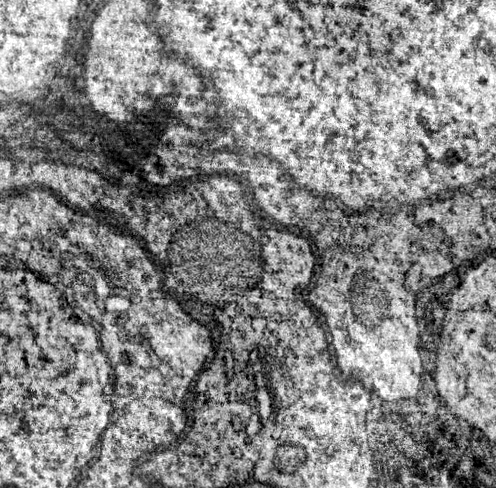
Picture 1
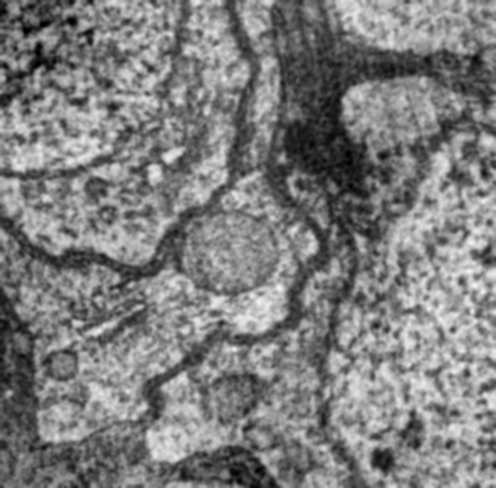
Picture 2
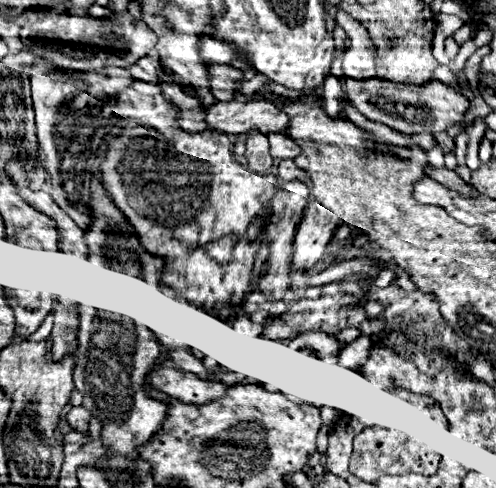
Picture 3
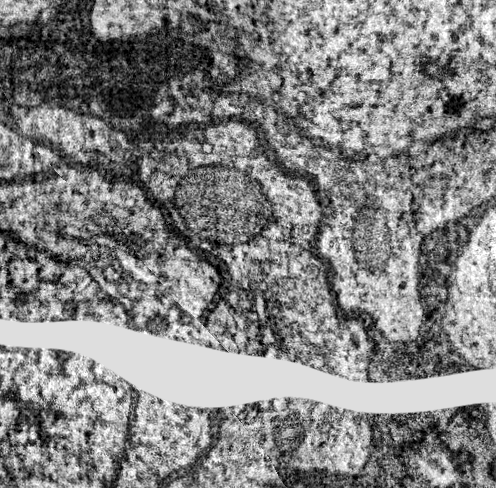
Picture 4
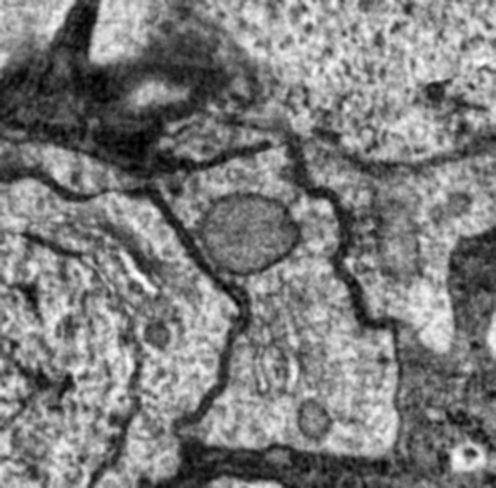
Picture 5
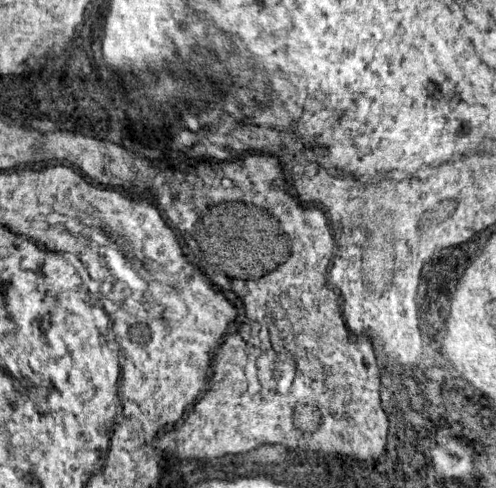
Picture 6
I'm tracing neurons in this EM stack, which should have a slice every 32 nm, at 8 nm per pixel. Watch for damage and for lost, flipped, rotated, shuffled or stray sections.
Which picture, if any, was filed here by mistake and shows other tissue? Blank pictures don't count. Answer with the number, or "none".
3

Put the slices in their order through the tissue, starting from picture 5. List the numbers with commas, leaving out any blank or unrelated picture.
5, 6, 4, 2, 1

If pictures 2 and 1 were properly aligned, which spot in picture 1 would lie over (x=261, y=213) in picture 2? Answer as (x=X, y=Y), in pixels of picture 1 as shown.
(x=182, y=217)

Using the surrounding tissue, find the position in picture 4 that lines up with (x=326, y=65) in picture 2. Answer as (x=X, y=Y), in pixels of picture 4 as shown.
(x=64, y=50)

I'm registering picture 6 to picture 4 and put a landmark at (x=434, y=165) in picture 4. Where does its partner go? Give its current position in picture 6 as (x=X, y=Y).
(x=444, y=188)

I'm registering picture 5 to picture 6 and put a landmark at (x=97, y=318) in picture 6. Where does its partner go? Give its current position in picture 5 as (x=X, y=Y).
(x=119, y=320)

